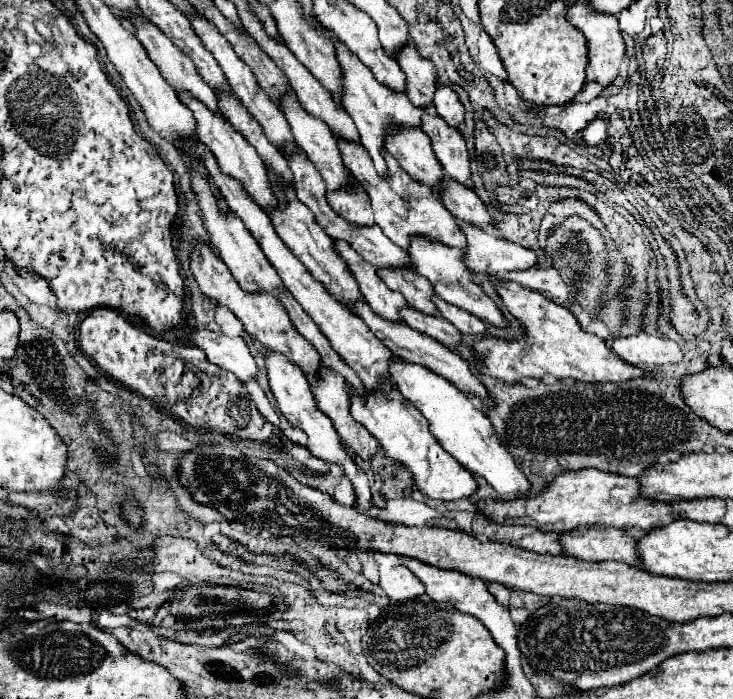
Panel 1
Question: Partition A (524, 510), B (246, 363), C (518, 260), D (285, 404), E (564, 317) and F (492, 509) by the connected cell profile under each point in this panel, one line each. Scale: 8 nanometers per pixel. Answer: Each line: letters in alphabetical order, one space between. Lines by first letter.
A F
B
C
D
E

